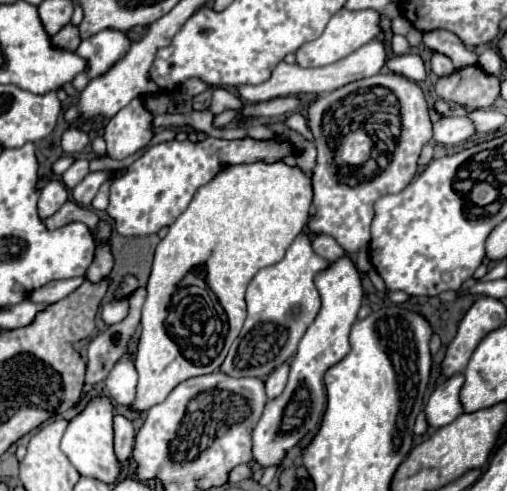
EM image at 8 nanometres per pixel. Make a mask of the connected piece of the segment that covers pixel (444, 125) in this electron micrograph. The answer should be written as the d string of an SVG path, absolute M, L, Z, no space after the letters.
M452 116L452 118L442 118L434 124L434 140L444 146L456 146L476 134L476 128L470 118L466 116Z

